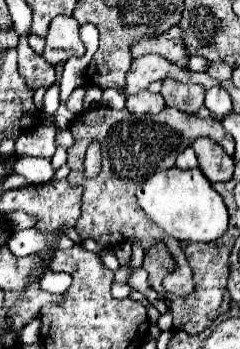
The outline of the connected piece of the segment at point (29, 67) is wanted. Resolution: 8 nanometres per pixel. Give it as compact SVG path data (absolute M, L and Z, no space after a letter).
M22 37L16 49L18 49L18 71L22 73L26 85L30 85L30 89L38 87L48 89L56 81L54 67L48 61L44 61L42 55L36 55L30 49L28 37Z

